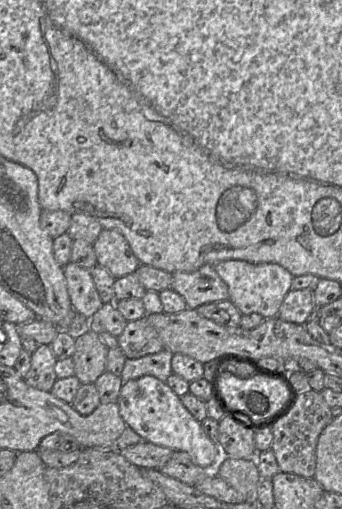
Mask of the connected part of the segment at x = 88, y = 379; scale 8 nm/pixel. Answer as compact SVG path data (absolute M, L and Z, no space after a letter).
M84 329L75 337L75 352L72 356L75 376L81 384L95 384L106 371L107 348L98 334Z

